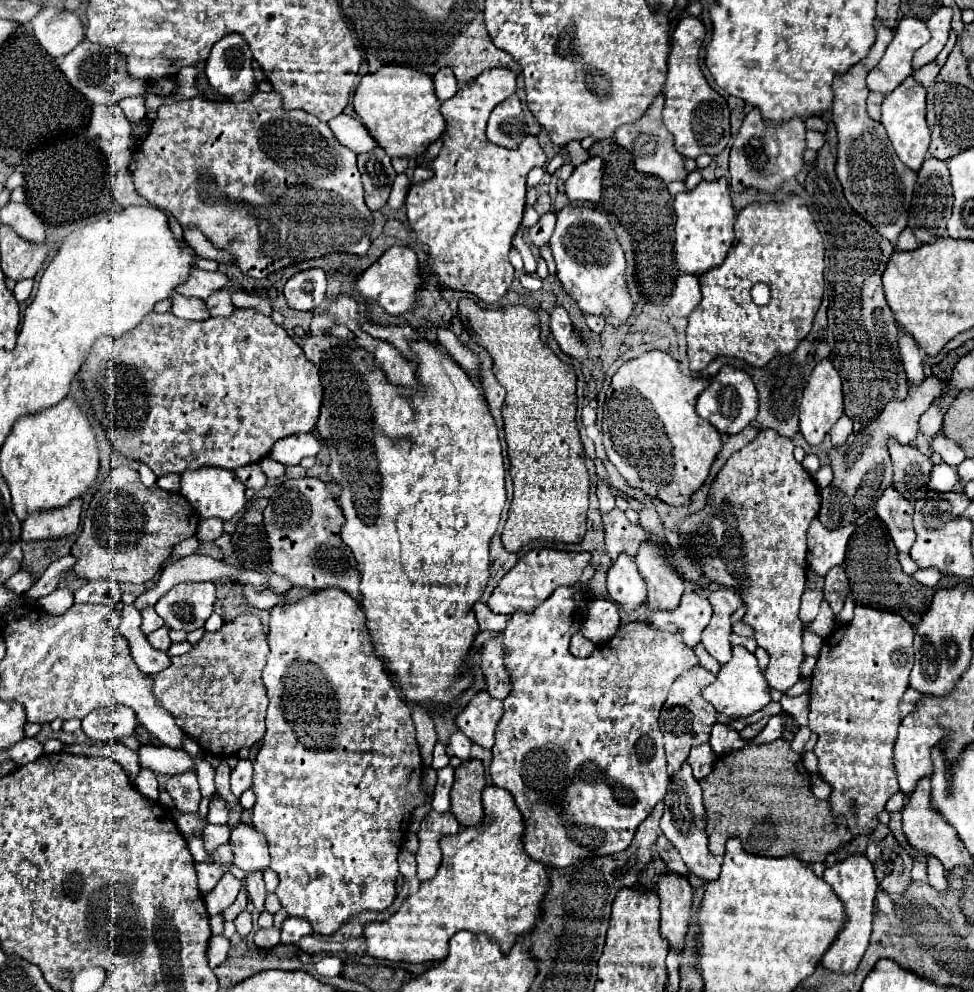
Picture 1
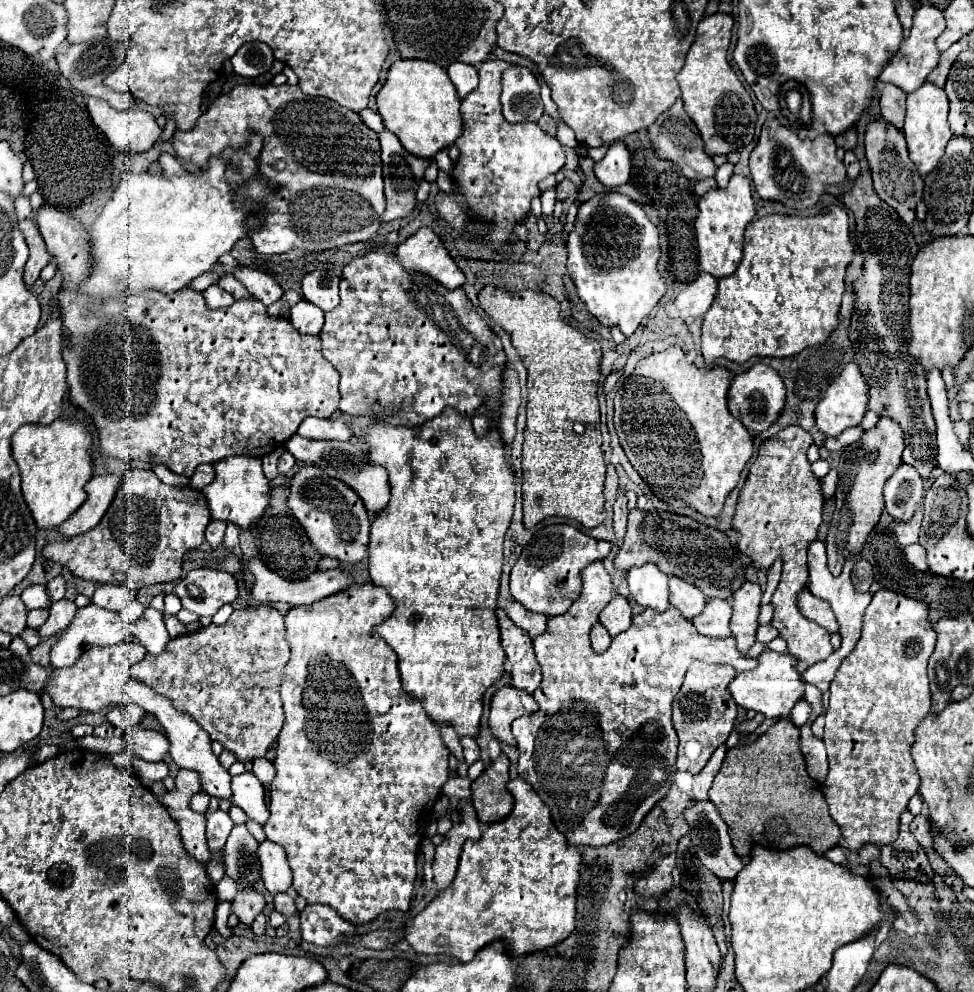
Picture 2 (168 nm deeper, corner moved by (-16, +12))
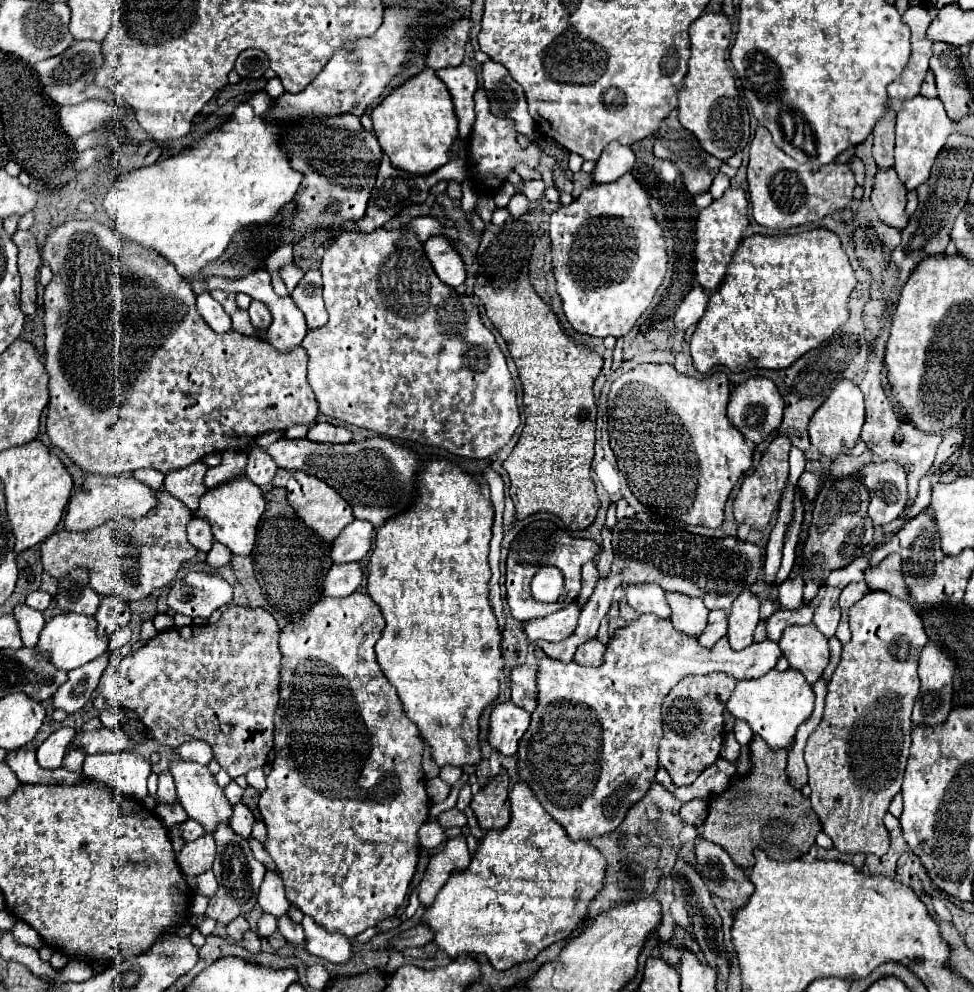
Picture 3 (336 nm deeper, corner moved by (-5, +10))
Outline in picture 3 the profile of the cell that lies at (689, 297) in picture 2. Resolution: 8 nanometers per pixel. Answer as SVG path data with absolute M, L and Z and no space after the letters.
M695 282L689 294L683 298L683 302L679 304L679 308L673 314L675 326L679 330L687 330L689 326L701 320L701 316L705 314L705 308L707 308L707 292Z

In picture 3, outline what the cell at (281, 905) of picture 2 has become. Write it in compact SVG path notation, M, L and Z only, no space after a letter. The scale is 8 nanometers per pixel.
M279 916L279 918L277 918L277 926L279 926L279 932L281 932L291 944L301 944L301 942L305 942L301 924L295 924L289 916Z

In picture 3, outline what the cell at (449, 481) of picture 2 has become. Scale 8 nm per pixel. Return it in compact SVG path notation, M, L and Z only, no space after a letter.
M433 456L433 458L423 458L421 460L421 468L415 476L415 484L417 484L417 496L413 498L413 506L409 506L407 510L403 510L401 514L389 518L381 528L377 528L377 536L375 536L375 546L371 550L371 558L367 562L367 592L369 596L379 604L381 614L385 618L385 628L383 634L375 646L377 652L377 662L385 674L385 678L395 686L397 696L403 704L405 714L419 726L421 736L425 738L425 742L431 746L433 750L433 760L439 766L451 764L451 766L465 766L465 764L477 764L481 760L481 752L479 752L479 742L477 742L477 734L479 734L479 714L483 712L483 708L497 698L499 694L499 680L497 674L499 670L505 666L503 664L503 652L501 652L501 634L499 634L499 626L497 626L497 618L489 606L487 600L487 582L491 578L491 570L487 564L487 554L489 554L489 540L491 540L491 526L493 526L493 506L491 500L487 496L483 496L483 486L477 480L477 476L473 476L467 468L463 468L461 464L453 464L447 458L441 456Z

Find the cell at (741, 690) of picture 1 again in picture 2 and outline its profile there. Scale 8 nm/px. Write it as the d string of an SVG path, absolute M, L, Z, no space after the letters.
M764 650L758 658L758 666L748 672L740 672L732 684L730 684L730 694L746 710L754 710L764 714L766 718L790 718L792 708L796 702L804 698L804 680L800 672L796 670L798 660L790 654L778 654L772 650Z

